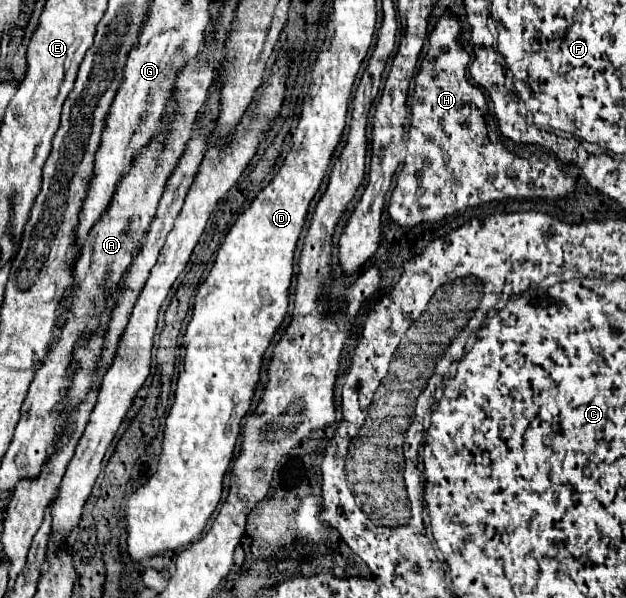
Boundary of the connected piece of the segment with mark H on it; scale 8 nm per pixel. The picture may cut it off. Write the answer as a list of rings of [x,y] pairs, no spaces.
[[[442,16],[436,22],[436,28],[430,32],[430,48],[426,58],[422,60],[420,72],[416,76],[414,96],[412,96],[412,126],[410,126],[410,146],[408,156],[402,166],[402,172],[396,174],[396,188],[390,200],[390,218],[398,226],[414,228],[420,222],[438,222],[444,216],[456,214],[470,206],[478,206],[484,202],[500,200],[500,198],[564,198],[574,190],[574,180],[566,176],[554,154],[538,152],[530,158],[520,158],[516,152],[496,150],[486,134],[488,106],[476,106],[476,102],[484,102],[484,94],[476,88],[468,76],[468,60],[470,56],[458,44],[460,20],[456,16]]]

